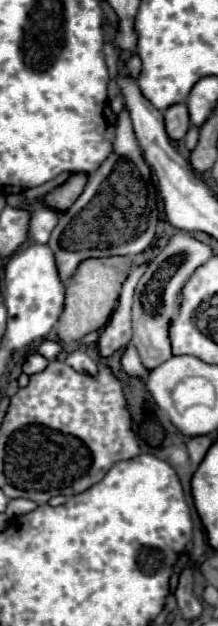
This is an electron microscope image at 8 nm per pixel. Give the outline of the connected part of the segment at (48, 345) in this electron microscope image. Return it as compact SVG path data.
M43 340L43 342L39 344L39 348L37 348L37 352L39 352L41 356L45 356L47 360L55 360L61 350L63 350L63 348L61 348L57 342L53 342L53 340Z

